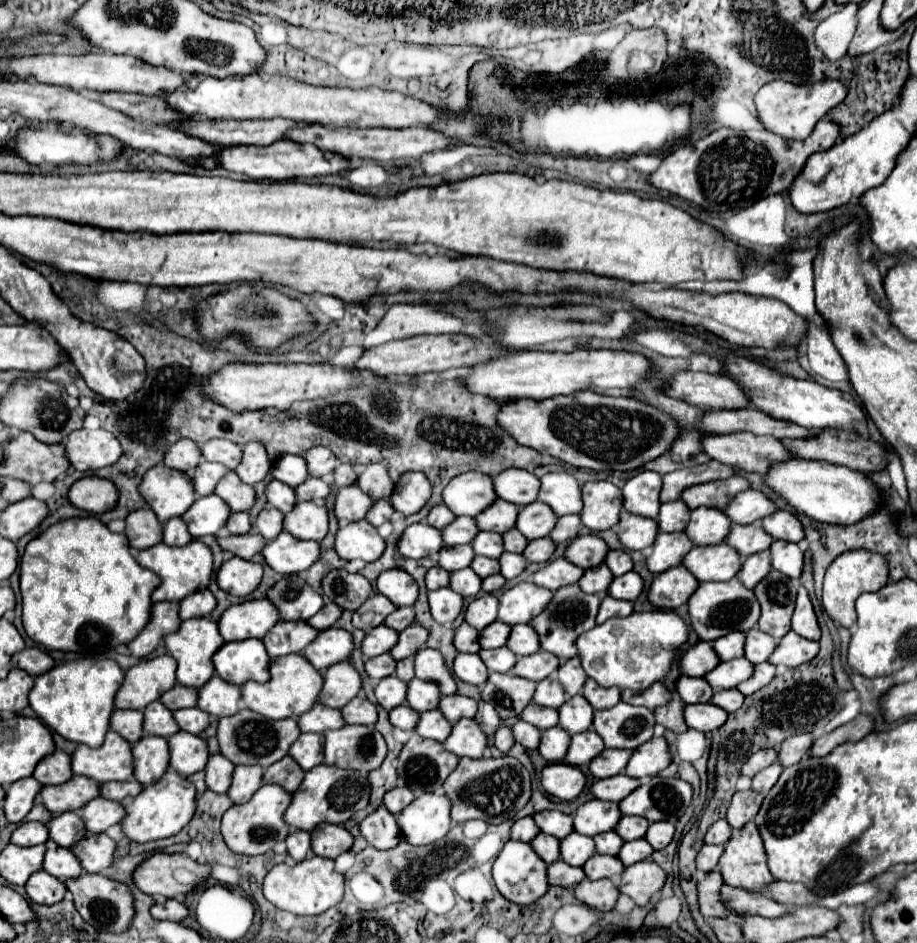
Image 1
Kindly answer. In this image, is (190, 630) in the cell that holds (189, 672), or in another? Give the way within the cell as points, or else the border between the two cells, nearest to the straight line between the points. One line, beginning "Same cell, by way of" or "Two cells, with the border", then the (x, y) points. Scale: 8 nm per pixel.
Same cell, by way of (193, 674)

